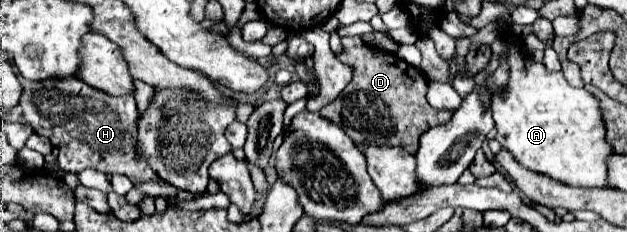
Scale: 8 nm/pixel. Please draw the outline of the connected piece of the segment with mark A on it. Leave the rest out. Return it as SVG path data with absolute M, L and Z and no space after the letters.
M501 34L493 44L493 58L485 70L475 74L477 84L485 84L497 70L501 54L509 62L509 84L501 94L493 94L493 120L497 126L497 140L505 146L515 160L535 172L549 174L559 182L571 186L607 186L605 158L611 154L611 146L605 142L605 126L597 100L583 88L573 88L565 82L563 72L545 70L543 62L535 62L531 56L513 50L523 50L521 38L515 34Z

